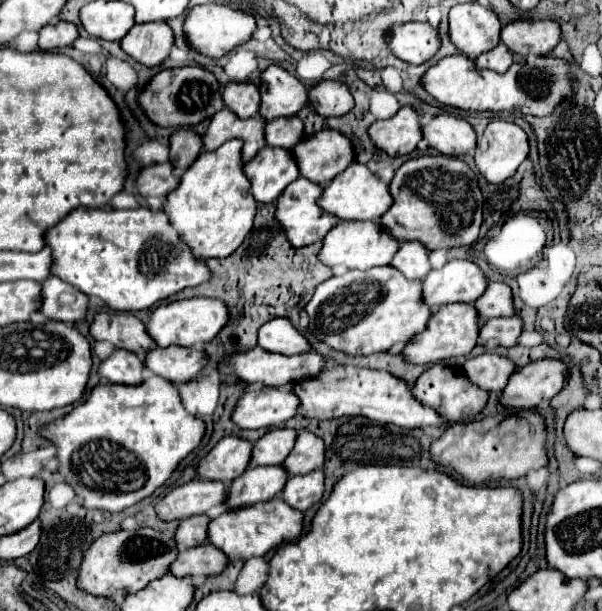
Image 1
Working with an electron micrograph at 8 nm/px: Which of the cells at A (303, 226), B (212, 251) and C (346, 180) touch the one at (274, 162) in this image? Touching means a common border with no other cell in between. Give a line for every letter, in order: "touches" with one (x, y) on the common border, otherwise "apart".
A: touches (285, 188)
B: touches (249, 183)
C: apart

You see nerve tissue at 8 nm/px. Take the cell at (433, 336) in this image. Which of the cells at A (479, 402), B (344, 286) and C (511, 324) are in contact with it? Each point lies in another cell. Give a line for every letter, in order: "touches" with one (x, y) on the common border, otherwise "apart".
A: touches (435, 363)
B: touches (424, 329)
C: touches (479, 332)

